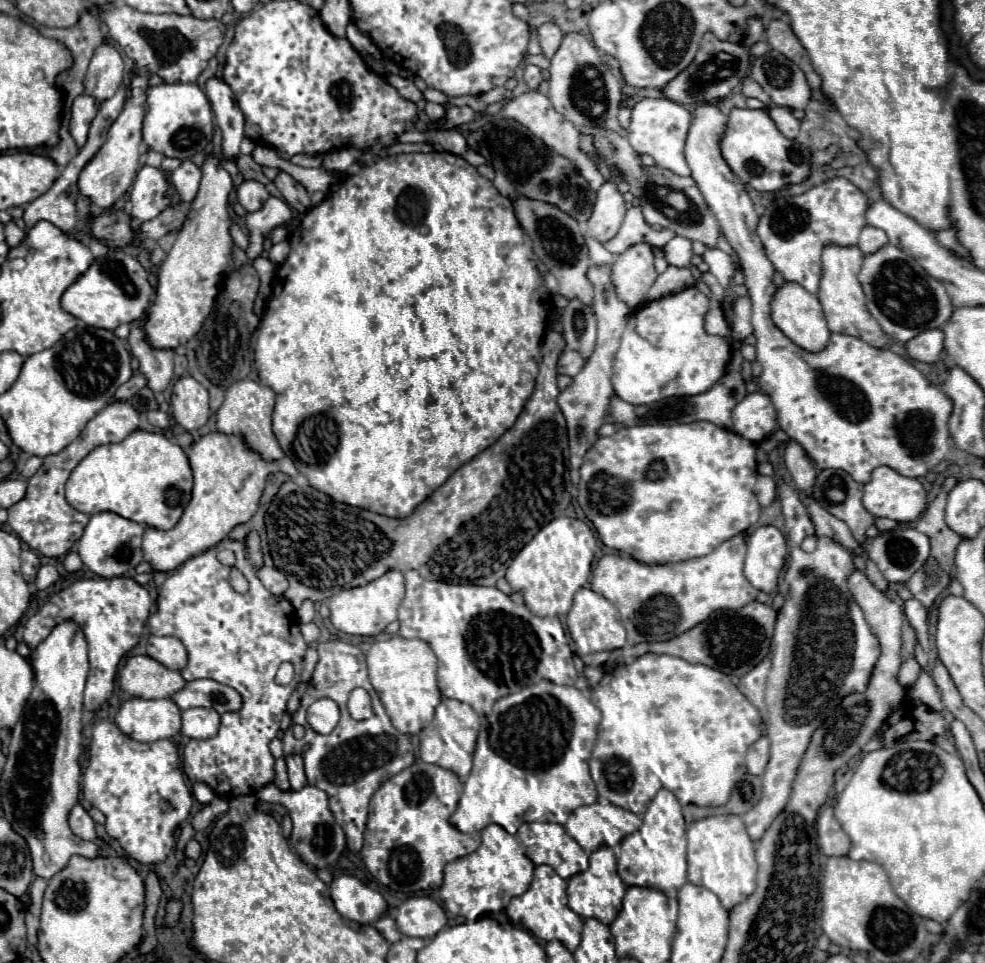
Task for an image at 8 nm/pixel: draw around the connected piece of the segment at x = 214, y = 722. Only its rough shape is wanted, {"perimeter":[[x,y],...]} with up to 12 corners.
{"perimeter":[[213,708],[183,712],[181,734],[197,740],[219,732]]}

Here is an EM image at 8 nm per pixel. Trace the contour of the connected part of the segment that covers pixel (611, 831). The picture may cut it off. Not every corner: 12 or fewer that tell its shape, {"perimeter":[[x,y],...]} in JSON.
{"perimeter":[[615,804],[571,812],[565,830],[585,852],[617,846],[643,820]]}

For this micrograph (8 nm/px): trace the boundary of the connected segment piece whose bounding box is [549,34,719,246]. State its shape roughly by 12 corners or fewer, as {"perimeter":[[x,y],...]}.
{"perimeter":[[583,34],[549,68],[549,100],[615,166],[649,224],[715,246],[693,178],[647,168],[617,120],[621,86]]}

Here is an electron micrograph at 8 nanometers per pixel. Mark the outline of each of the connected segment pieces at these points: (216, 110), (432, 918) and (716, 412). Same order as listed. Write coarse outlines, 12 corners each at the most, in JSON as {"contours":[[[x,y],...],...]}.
{"contours":[[[209,78],[205,94],[223,132],[223,154],[235,160],[243,114],[231,88]],[[413,896],[395,912],[401,934],[433,938],[445,910],[431,897]],[[741,342],[725,376],[697,396],[633,406],[613,396],[617,424],[707,420],[731,430],[731,412],[745,396]]]}

